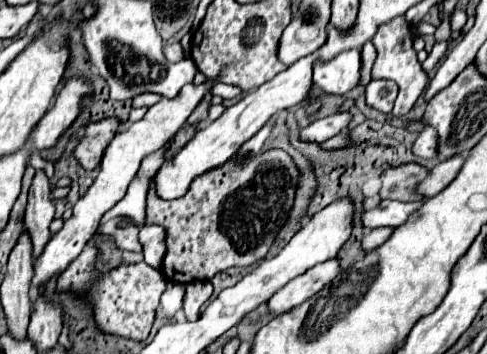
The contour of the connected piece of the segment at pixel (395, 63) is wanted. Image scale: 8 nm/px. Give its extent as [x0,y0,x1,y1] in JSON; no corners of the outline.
[373,16,427,116]

